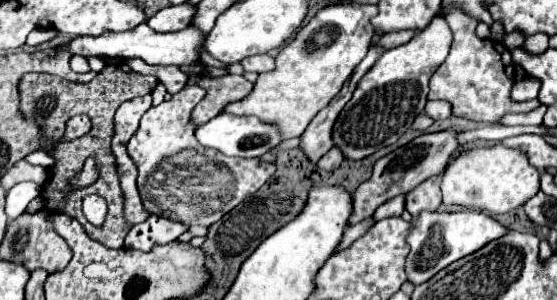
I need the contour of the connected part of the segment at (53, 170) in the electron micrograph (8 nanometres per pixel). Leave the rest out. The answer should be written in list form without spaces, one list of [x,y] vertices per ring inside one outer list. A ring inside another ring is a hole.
[[[111,63],[109,67],[105,67],[93,81],[89,83],[71,83],[65,81],[61,77],[49,75],[49,73],[27,73],[21,83],[19,83],[19,95],[21,95],[21,115],[27,119],[35,119],[37,125],[43,131],[43,145],[49,145],[51,149],[47,151],[55,163],[51,167],[47,167],[47,181],[43,185],[43,191],[61,191],[67,193],[65,201],[61,205],[61,213],[69,215],[73,219],[77,219],[87,235],[93,241],[99,241],[101,245],[109,247],[109,249],[121,249],[123,247],[123,239],[129,231],[129,225],[123,219],[123,191],[119,187],[119,179],[117,179],[117,171],[115,171],[115,157],[111,153],[111,135],[113,135],[113,115],[117,111],[117,107],[133,97],[141,97],[153,91],[153,87],[157,85],[155,77],[145,77],[145,75],[137,75],[129,65],[125,63]],[[73,115],[87,115],[93,123],[91,131],[79,139],[73,139],[69,143],[61,141],[63,131],[65,131],[65,123],[67,119],[71,119]],[[85,159],[97,159],[97,171],[99,171],[99,179],[83,189],[71,187],[69,179],[73,179],[75,175],[81,173]],[[89,193],[101,195],[107,201],[107,217],[105,223],[101,227],[91,225],[85,215],[81,213],[81,199]]]

